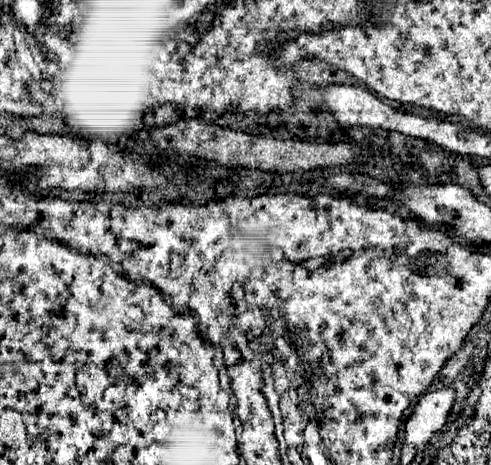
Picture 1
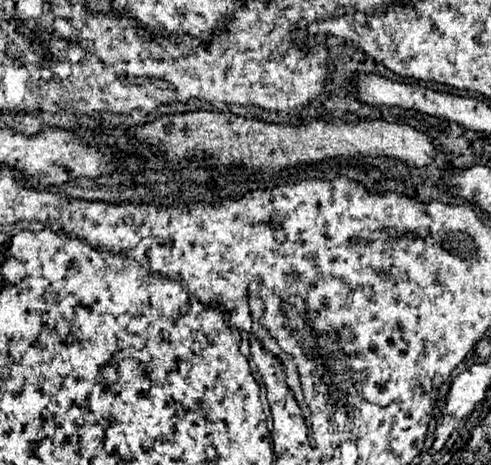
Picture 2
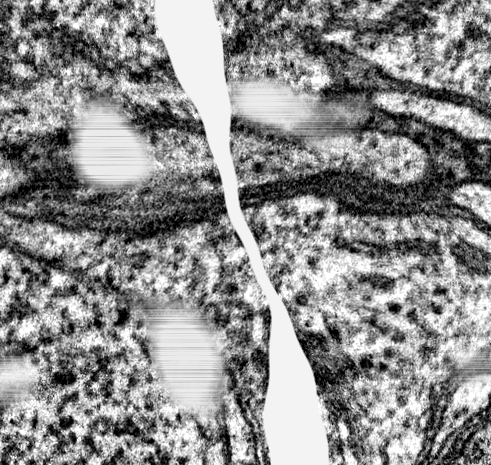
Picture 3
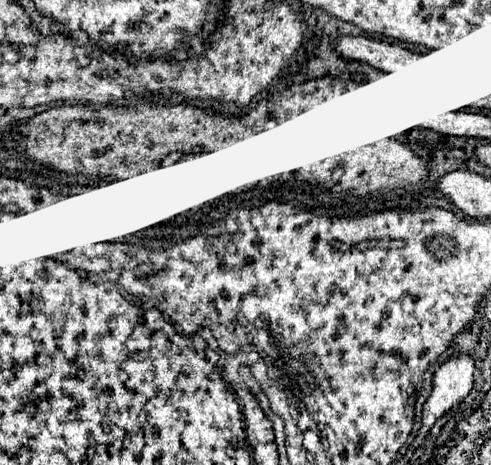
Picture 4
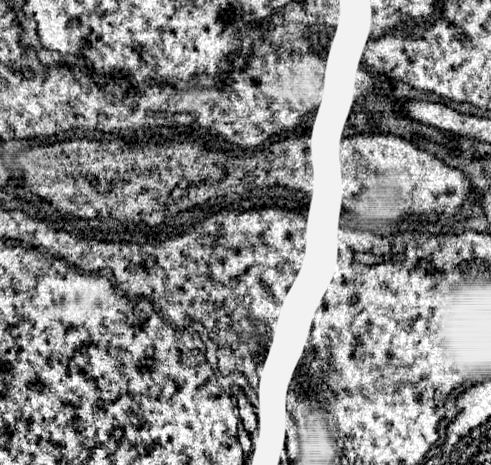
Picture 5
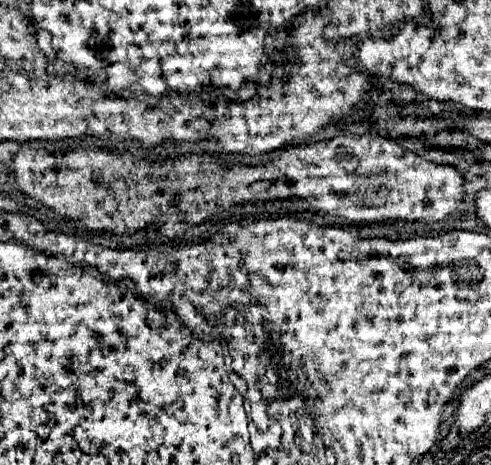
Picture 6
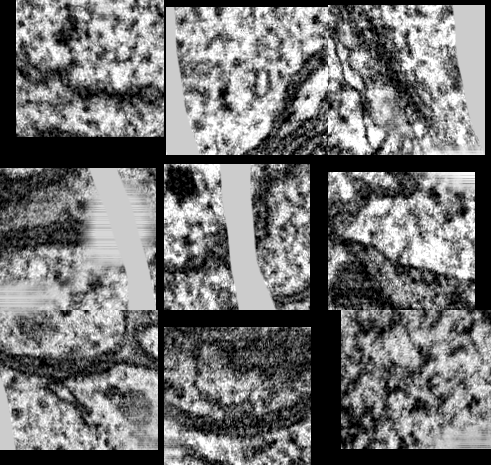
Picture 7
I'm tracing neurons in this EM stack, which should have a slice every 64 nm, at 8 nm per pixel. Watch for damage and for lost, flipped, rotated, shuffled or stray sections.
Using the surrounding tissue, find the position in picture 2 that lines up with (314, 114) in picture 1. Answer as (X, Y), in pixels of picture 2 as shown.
(330, 99)

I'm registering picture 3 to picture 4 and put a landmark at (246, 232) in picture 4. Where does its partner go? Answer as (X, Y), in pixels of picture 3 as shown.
(262, 227)

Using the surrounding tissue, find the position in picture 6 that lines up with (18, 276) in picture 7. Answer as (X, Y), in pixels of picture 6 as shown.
(239, 260)

